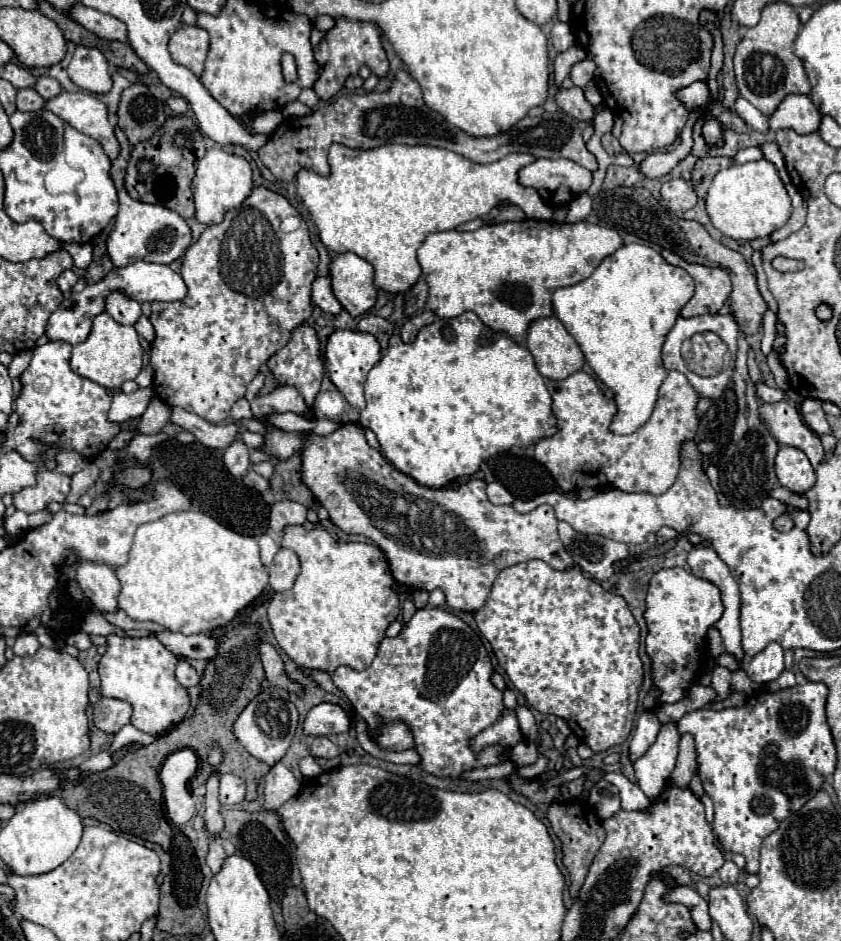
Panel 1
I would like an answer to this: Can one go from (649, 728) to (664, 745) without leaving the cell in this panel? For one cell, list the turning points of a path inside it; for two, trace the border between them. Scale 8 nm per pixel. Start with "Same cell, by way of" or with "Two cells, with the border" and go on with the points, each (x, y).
Two cells, with the border (633, 763), (641, 758), (643, 754), (647, 753), (647, 750), (657, 739), (662, 725)

